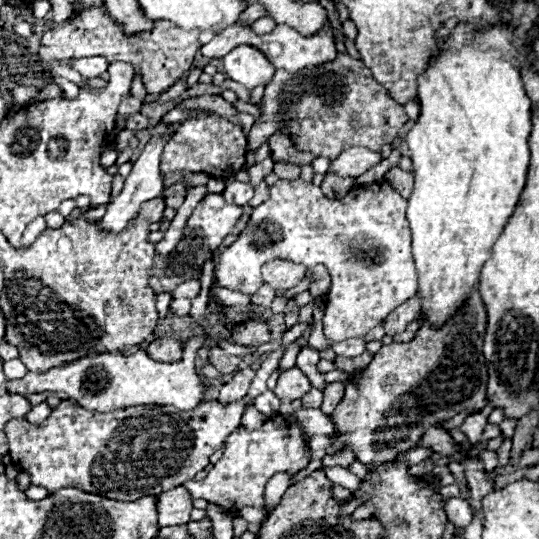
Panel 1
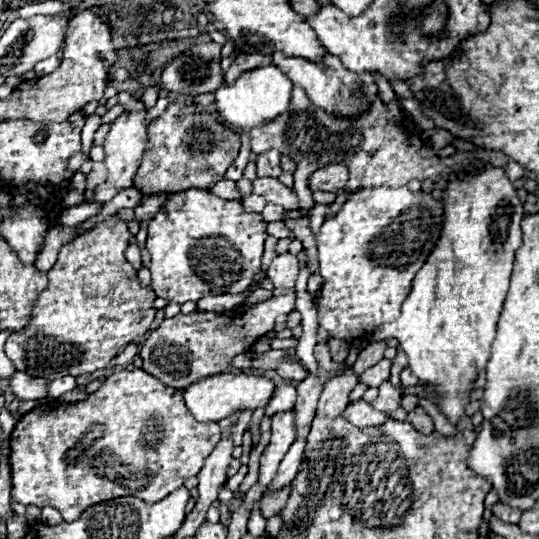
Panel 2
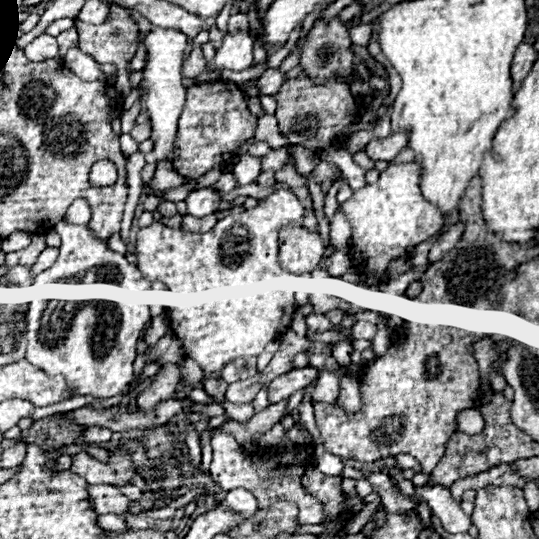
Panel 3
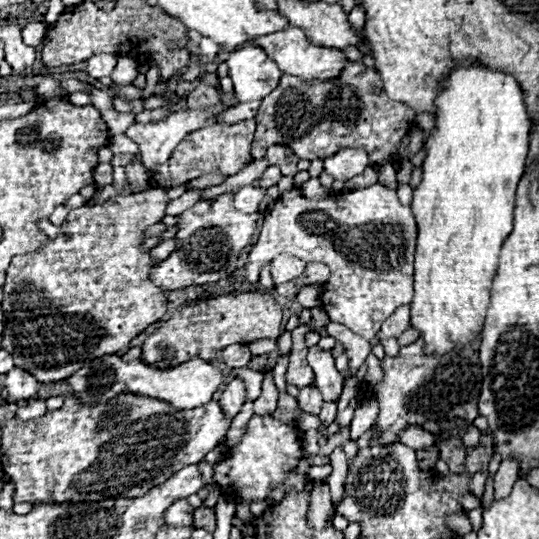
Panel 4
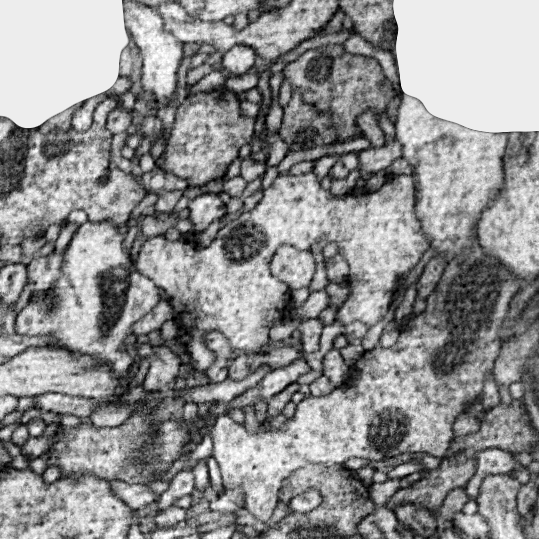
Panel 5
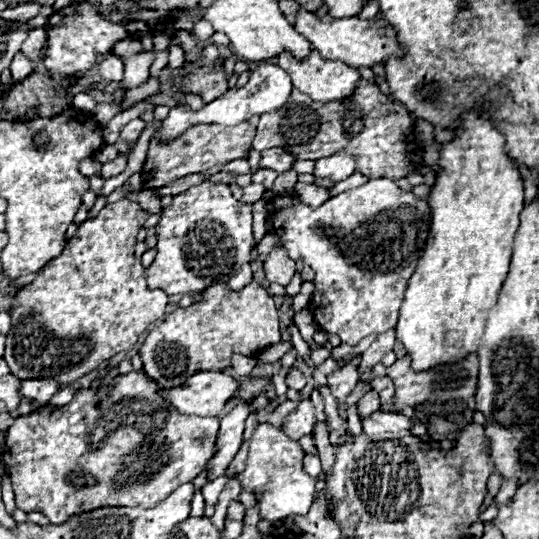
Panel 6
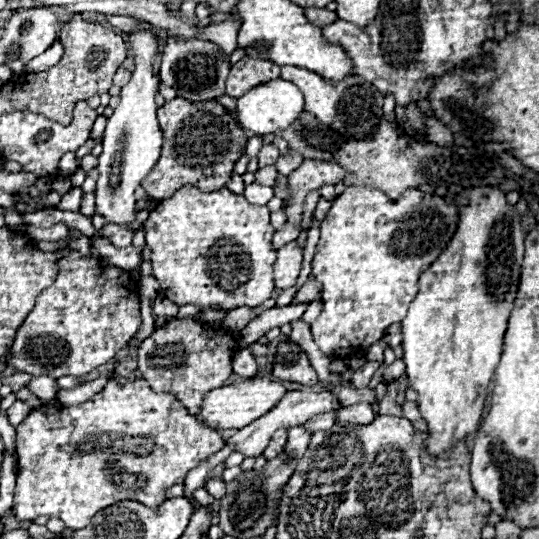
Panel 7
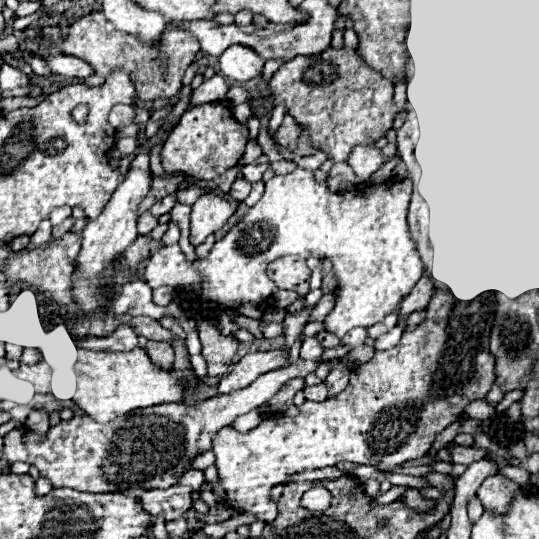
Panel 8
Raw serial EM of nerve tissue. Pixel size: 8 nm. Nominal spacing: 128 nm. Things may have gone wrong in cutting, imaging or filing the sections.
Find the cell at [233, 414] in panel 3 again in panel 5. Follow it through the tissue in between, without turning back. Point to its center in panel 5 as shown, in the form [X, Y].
[252, 423]

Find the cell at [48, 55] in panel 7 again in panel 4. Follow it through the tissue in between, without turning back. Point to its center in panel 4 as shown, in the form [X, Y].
[33, 34]

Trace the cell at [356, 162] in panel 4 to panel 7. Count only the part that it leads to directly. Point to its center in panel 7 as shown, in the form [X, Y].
[311, 175]

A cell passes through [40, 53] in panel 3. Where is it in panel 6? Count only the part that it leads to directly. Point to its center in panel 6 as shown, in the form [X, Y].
[111, 70]

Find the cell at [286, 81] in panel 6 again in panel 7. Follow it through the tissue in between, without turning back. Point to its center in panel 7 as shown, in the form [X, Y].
[275, 105]

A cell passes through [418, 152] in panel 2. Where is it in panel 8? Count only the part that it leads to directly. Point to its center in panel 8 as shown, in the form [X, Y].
[344, 104]

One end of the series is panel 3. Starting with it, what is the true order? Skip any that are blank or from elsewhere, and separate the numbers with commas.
3, 5, 8, 1, 4, 6, 2, 7

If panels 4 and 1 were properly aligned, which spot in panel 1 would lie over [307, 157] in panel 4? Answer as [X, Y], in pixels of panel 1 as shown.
[305, 158]

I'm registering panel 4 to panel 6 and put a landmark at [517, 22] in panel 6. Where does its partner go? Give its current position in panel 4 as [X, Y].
[524, 23]

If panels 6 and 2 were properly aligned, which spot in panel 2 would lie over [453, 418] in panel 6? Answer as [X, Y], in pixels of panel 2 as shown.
[453, 419]

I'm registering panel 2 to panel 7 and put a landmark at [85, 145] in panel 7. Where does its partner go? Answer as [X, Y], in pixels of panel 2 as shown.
[84, 145]

